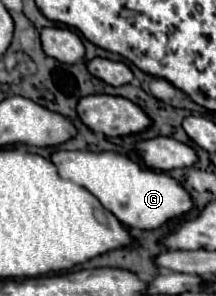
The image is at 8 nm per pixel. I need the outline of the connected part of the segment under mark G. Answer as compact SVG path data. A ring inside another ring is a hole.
M59 150L51 156L61 178L89 190L99 202L109 208L117 220L127 228L157 230L167 220L181 218L193 210L191 194L169 174L149 170L125 154L117 152L83 152L83 150Z

